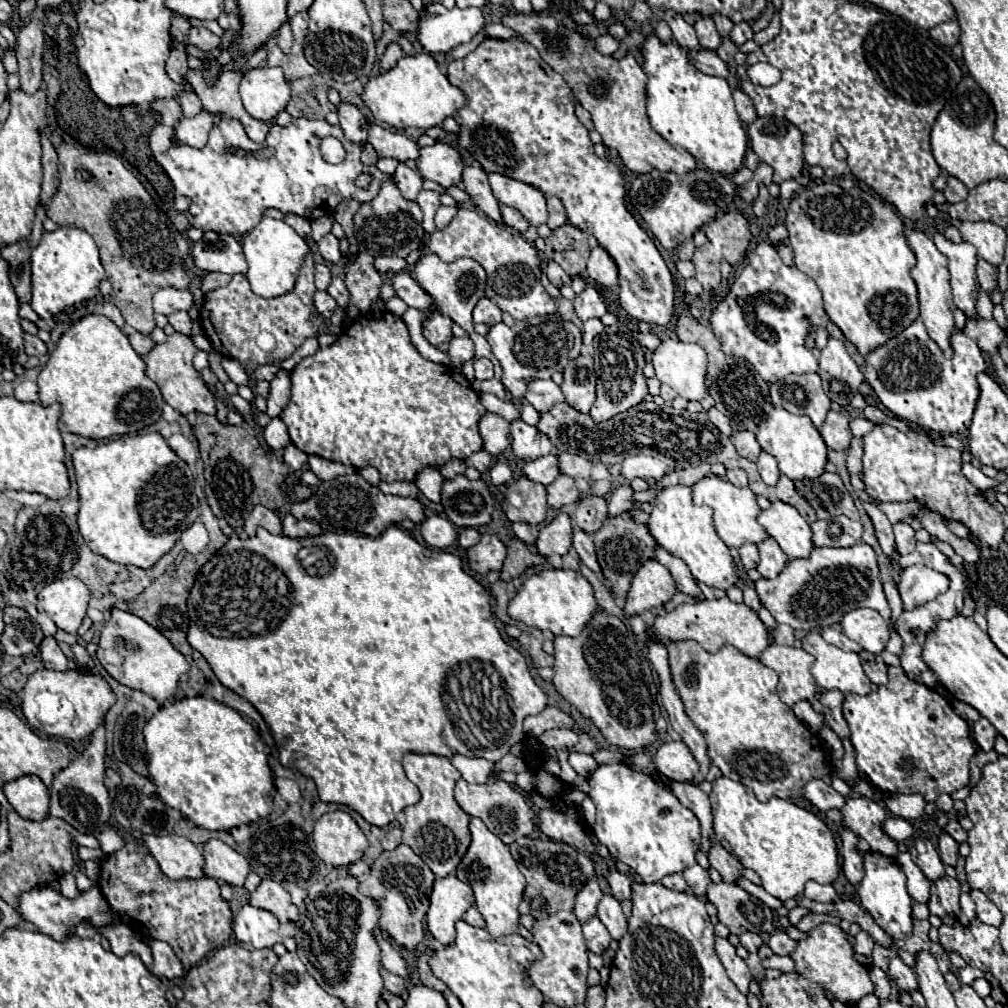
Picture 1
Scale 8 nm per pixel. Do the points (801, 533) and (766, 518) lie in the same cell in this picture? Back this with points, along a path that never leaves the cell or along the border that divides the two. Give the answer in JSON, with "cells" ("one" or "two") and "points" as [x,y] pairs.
{"cells":"one","points":[[783,528]]}

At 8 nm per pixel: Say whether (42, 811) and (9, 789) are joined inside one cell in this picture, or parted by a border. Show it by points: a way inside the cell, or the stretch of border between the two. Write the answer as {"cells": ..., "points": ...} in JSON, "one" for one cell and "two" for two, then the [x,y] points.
{"cells":"one","points":[[23,805]]}

